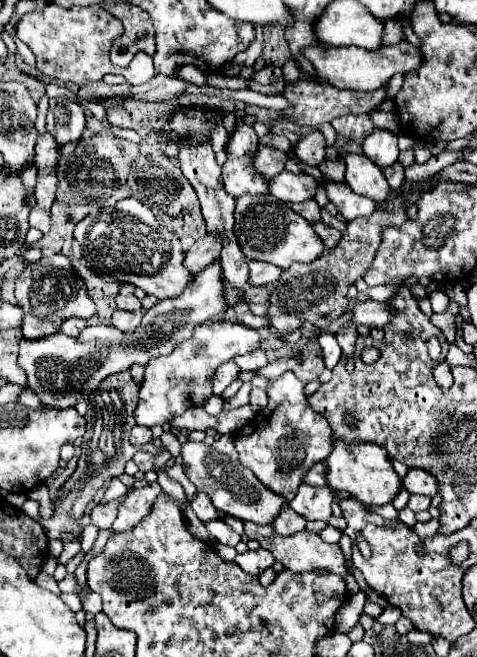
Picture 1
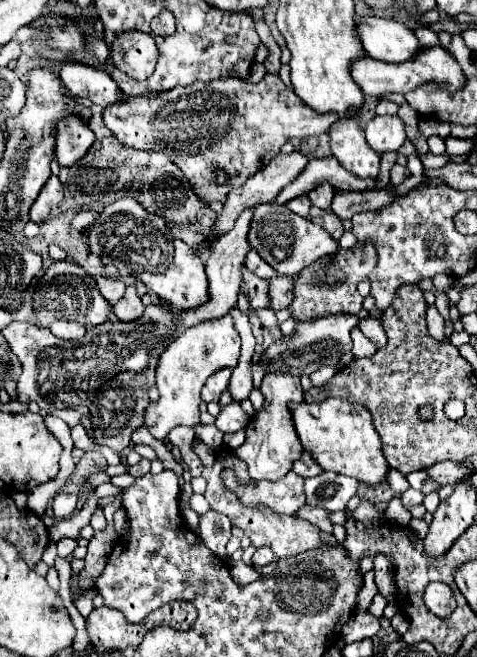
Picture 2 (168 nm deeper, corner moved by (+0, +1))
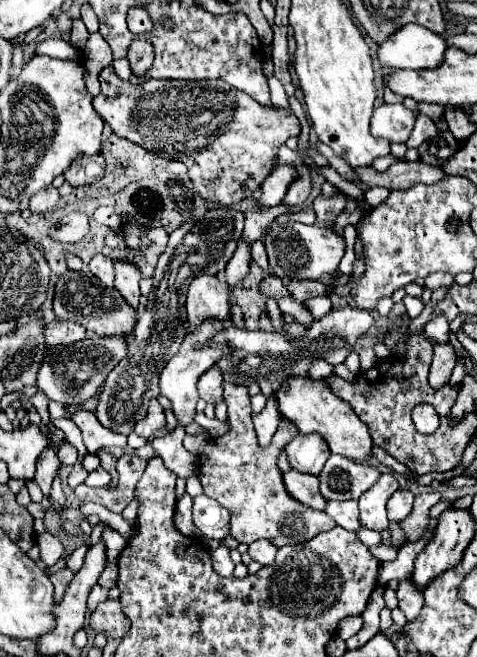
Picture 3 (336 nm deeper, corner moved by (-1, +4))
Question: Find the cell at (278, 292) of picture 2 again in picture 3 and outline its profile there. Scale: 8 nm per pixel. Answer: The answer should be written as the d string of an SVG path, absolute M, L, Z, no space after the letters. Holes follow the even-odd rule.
M293 279L293 281L287 283L287 287L291 291L291 297L295 301L301 301L301 303L311 299L311 297L327 295L327 291L329 291L329 287L321 281L297 281L297 279Z

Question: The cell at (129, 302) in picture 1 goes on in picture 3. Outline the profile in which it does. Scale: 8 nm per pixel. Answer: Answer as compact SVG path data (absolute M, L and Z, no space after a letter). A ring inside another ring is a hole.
M95 255L91 261L89 261L89 271L105 285L105 287L111 287L113 285L113 261L105 255Z

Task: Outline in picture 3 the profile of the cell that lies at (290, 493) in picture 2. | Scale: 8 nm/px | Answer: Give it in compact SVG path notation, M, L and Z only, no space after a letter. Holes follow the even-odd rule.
M295 469L283 473L283 481L285 481L285 487L287 491L301 503L313 507L313 509L319 509L323 511L325 507L325 499L319 491L319 479L317 477L311 477L311 475L305 475L305 473L299 473Z

